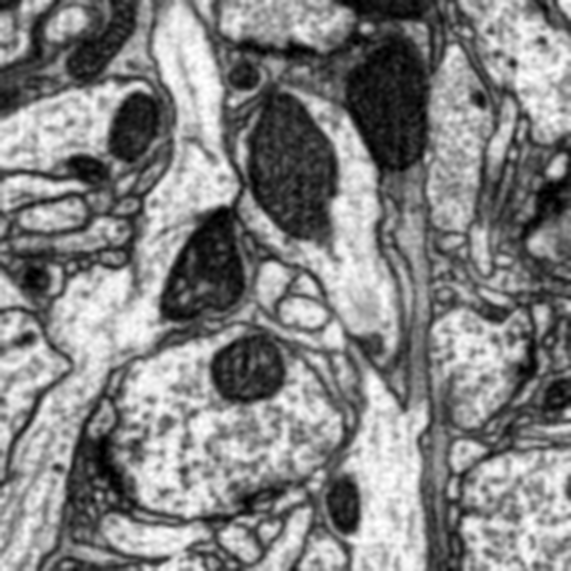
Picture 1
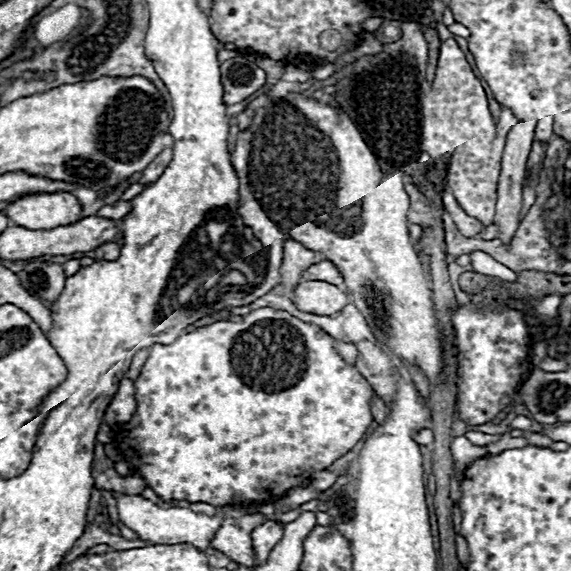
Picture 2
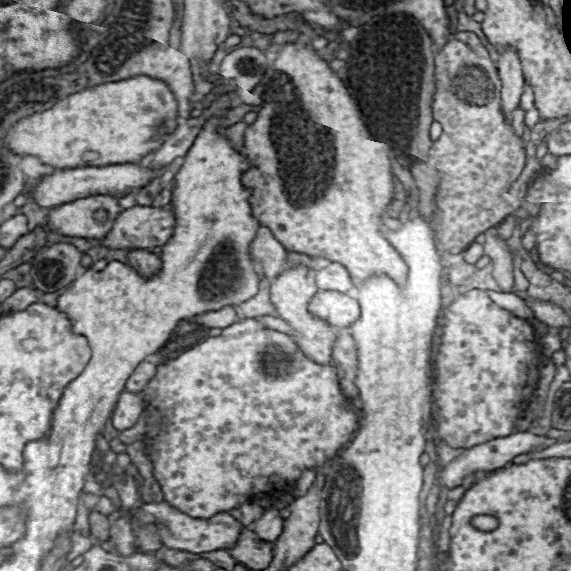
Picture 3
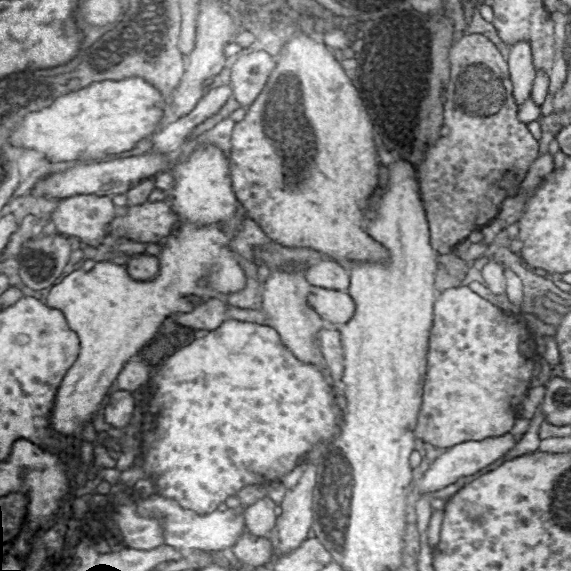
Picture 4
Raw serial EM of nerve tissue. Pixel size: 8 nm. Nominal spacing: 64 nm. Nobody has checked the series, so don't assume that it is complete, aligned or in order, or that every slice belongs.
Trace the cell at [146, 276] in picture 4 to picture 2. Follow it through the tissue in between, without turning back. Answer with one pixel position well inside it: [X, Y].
[106, 251]

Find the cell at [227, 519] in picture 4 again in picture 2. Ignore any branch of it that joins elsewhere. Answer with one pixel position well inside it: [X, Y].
[174, 526]

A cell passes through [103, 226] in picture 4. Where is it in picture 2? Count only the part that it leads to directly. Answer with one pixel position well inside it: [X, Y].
[44, 209]

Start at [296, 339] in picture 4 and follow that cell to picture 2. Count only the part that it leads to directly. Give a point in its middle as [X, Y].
[297, 259]

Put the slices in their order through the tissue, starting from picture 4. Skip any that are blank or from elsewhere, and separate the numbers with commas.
4, 3, 1, 2

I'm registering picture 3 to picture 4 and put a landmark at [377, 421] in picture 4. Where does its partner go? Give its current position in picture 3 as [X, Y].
[386, 424]

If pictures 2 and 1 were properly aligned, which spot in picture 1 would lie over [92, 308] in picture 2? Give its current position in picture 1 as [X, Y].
[94, 309]

